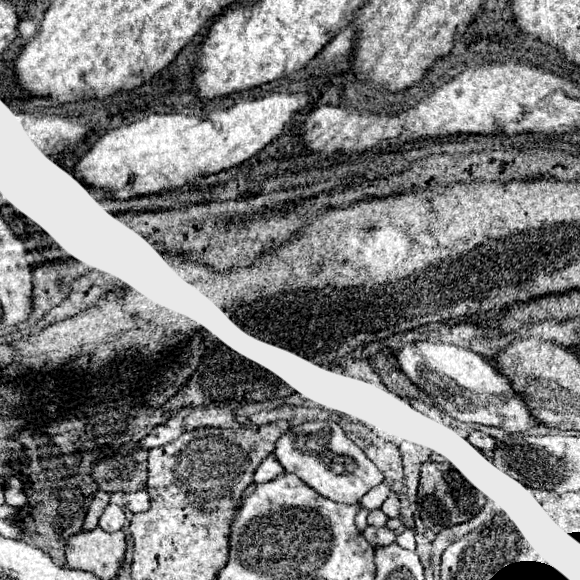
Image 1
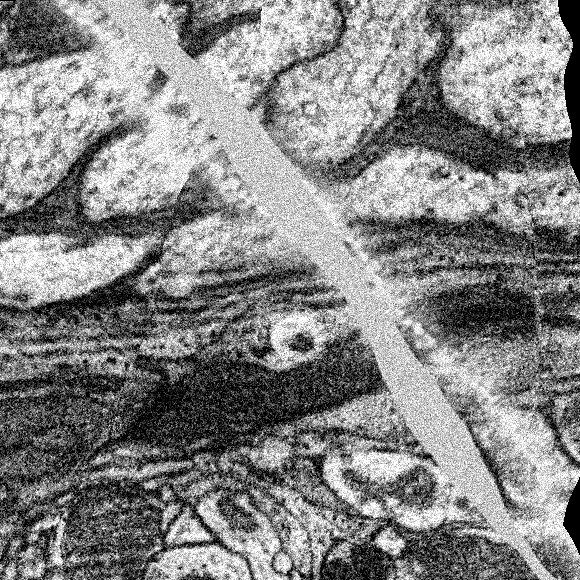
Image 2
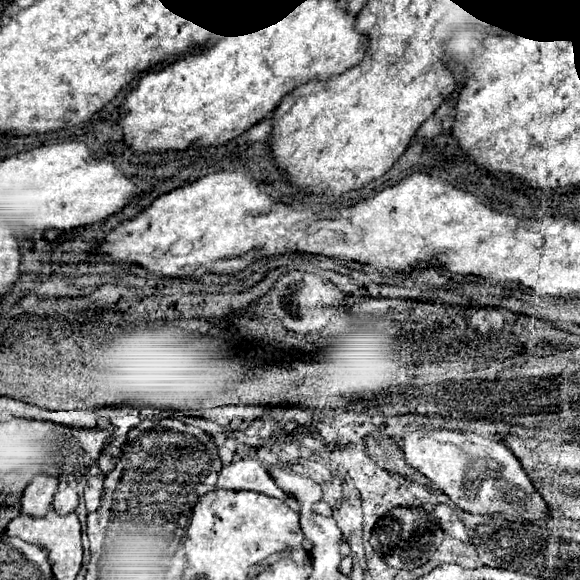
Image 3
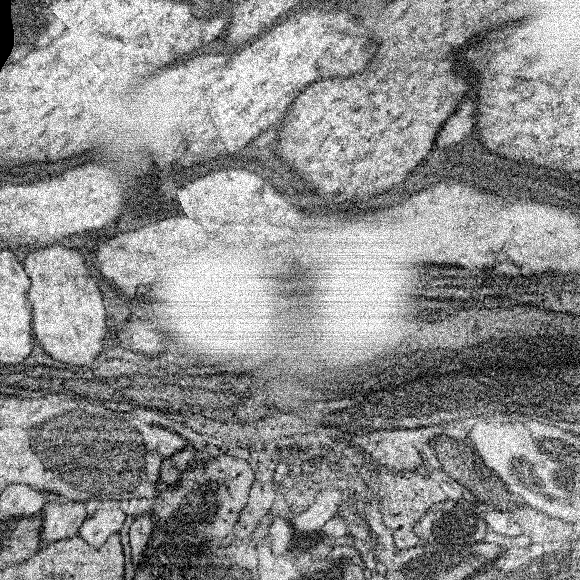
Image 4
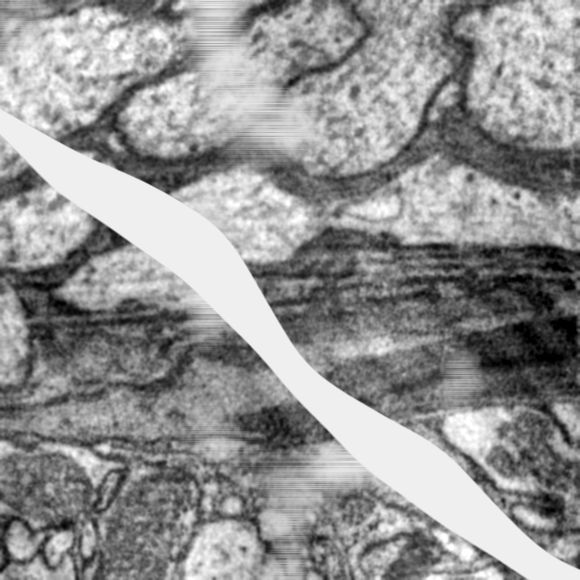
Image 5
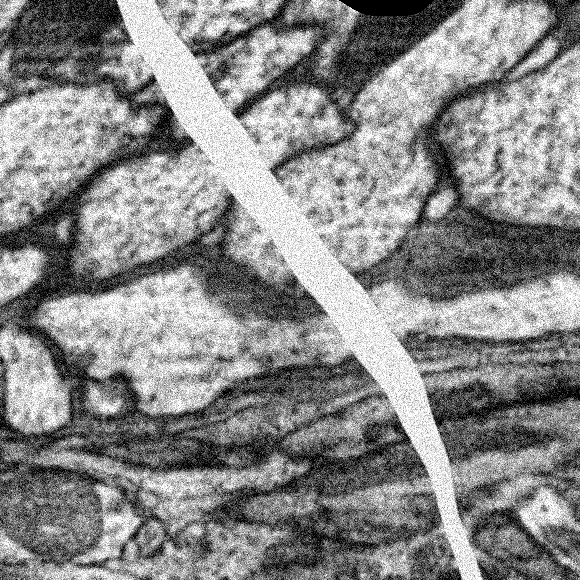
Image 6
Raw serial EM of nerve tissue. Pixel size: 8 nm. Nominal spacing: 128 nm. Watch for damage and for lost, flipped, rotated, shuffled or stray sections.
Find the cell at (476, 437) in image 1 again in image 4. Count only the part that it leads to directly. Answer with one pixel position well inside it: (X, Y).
(500, 522)

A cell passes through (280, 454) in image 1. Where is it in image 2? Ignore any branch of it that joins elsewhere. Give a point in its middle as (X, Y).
(232, 515)

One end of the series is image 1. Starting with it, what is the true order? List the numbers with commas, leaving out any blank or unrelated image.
1, 2, 3, 5, 4, 6

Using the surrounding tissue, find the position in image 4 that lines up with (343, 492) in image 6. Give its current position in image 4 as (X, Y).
(352, 425)

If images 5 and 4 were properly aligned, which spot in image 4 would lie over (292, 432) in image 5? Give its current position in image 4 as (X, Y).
(332, 388)

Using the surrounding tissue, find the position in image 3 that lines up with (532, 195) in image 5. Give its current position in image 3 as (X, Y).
(502, 238)

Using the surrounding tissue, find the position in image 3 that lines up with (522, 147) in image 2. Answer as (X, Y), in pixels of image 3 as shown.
(543, 175)

